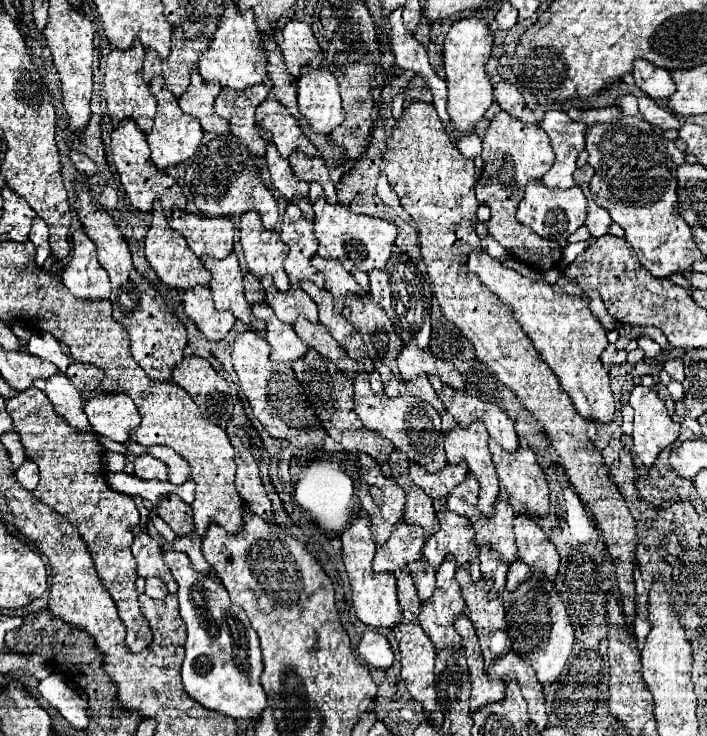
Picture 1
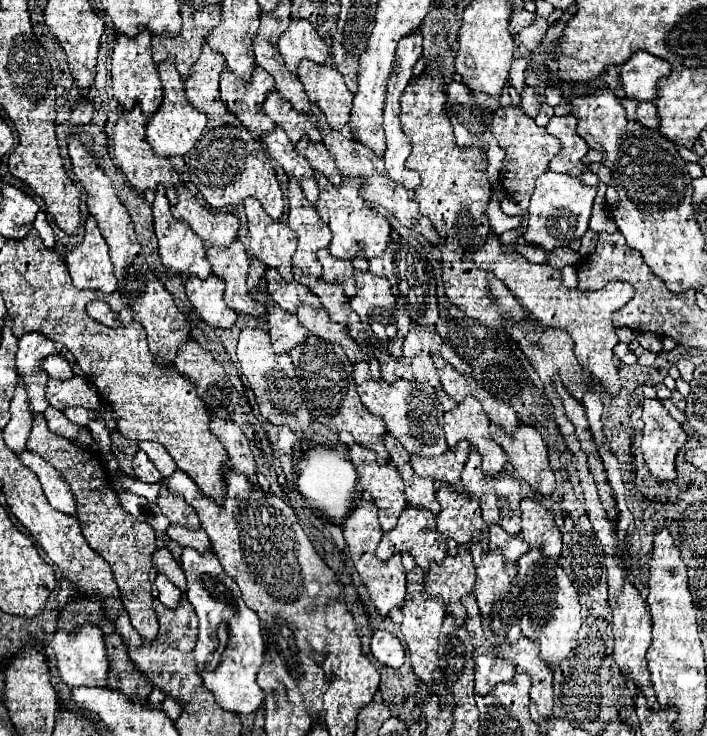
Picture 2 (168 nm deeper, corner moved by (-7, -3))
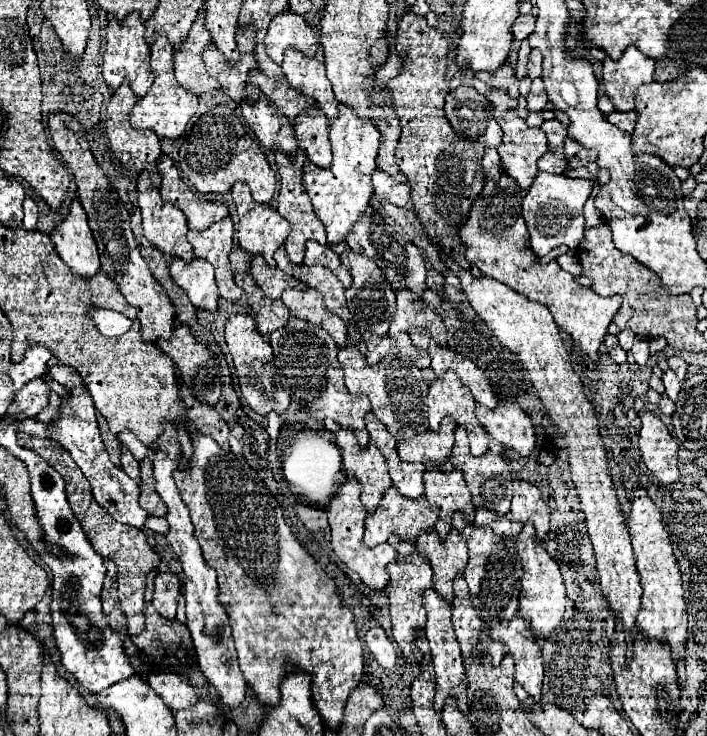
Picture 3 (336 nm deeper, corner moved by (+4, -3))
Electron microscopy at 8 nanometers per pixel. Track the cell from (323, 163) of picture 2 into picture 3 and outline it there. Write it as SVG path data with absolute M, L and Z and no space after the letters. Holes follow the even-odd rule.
M312 109L312 113L302 113L294 121L294 135L298 147L314 165L322 169L328 169L332 161L328 129L328 119L324 117L324 113L320 113L320 109Z

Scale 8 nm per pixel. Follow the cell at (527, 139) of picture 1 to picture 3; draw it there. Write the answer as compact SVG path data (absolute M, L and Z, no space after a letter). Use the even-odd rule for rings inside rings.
M490 89L486 93L488 101L492 103L492 113L496 117L496 121L500 123L502 131L504 131L504 139L498 147L498 153L500 153L500 161L502 161L502 171L512 177L516 181L516 185L522 189L522 193L528 191L530 183L534 181L536 173L538 173L538 167L536 167L536 161L546 153L546 135L540 127L532 129L526 125L526 121L518 115L518 105L516 105L516 99L508 97L504 89Z

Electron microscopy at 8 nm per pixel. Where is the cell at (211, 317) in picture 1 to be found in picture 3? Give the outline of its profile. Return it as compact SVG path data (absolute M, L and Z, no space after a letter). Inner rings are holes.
M174 259L170 265L172 281L188 293L188 299L194 307L214 313L218 309L218 289L214 281L214 269L204 259L194 259L192 263L184 263L182 259Z

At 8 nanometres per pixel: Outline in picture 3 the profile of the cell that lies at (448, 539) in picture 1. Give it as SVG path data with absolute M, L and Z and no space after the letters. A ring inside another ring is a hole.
M428 469L424 473L424 485L426 501L430 505L438 505L442 517L452 517L460 511L468 521L472 521L472 513L468 513L470 491L464 477L456 469Z

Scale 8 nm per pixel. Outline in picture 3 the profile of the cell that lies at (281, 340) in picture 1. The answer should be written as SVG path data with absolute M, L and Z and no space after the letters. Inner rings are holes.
M256 287L254 289L256 293L250 293L250 307L254 309L254 319L256 319L256 329L262 333L262 335L270 335L272 331L276 329L282 329L286 327L288 319L290 319L290 311L288 307L278 299L278 301L272 301L268 297L262 295L262 291Z

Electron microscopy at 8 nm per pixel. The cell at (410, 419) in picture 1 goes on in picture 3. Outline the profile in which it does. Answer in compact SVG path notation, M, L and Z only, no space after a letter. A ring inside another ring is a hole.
M350 343L346 349L338 351L338 361L344 369L346 387L354 397L368 397L372 403L372 413L378 421L382 421L396 441L412 439L420 433L428 431L426 417L426 397L428 385L422 379L422 371L410 361L400 357L398 353L390 353L374 367L368 367L360 351Z

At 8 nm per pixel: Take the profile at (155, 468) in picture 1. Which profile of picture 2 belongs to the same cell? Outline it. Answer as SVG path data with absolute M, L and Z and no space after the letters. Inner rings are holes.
M143 451L135 453L133 471L135 471L135 477L143 483L159 483L163 479L161 473L155 469L155 465L149 461L149 457Z

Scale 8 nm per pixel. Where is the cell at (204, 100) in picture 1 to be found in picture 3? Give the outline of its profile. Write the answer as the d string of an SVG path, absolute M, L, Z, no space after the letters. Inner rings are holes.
M204 7L200 9L196 21L192 23L192 29L188 33L188 39L184 41L184 47L174 53L174 71L178 83L194 93L196 97L208 93L216 93L220 89L220 83L212 79L204 67L202 53L212 45L212 37L208 29L204 27Z

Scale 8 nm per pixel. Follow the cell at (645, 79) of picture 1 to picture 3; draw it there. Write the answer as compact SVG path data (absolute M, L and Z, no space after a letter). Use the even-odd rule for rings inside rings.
M630 45L618 61L610 57L604 59L604 87L608 99L614 103L616 111L632 111L636 89L644 83L654 81L656 61L644 57L640 51Z

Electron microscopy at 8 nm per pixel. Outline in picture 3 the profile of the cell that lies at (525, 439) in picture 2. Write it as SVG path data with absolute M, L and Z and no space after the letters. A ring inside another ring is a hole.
M498 403L496 409L484 409L476 405L476 419L488 431L488 435L500 441L506 449L516 451L522 457L530 457L536 447L536 435L530 417L514 403Z

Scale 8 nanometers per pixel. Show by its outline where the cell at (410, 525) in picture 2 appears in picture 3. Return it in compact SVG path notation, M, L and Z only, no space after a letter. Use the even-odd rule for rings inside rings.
M394 487L388 489L386 497L380 501L380 509L376 509L374 515L366 517L366 531L364 531L364 545L374 549L380 543L386 543L390 535L398 535L406 543L416 543L420 533L434 529L434 523L438 521L436 509L428 509L428 501L420 497L420 501L412 501L404 495L400 495Z

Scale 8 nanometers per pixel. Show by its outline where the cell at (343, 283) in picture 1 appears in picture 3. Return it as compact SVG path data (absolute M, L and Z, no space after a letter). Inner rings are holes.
M308 241L308 245L306 245L304 265L306 265L306 267L314 267L314 265L318 265L318 263L324 265L324 267L328 267L328 269L330 269L330 271L344 283L346 289L350 287L352 277L350 277L348 269L342 265L340 257L338 257L332 249L328 249L328 247L324 247L324 245L316 243L316 241Z

